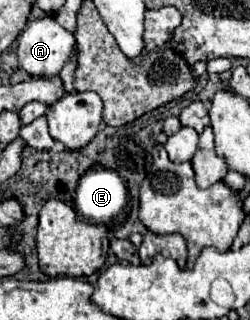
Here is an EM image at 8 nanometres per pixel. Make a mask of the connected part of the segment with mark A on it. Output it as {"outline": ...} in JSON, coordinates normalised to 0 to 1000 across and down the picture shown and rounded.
{"outline":[[[176,50],[104,75],[104,88],[72,113],[64,163],[72,163],[72,188],[88,213],[120,238],[224,238],[248,219],[248,206],[272,194],[296,150],[304,150],[296,106],[256,94],[208,50]]]}

